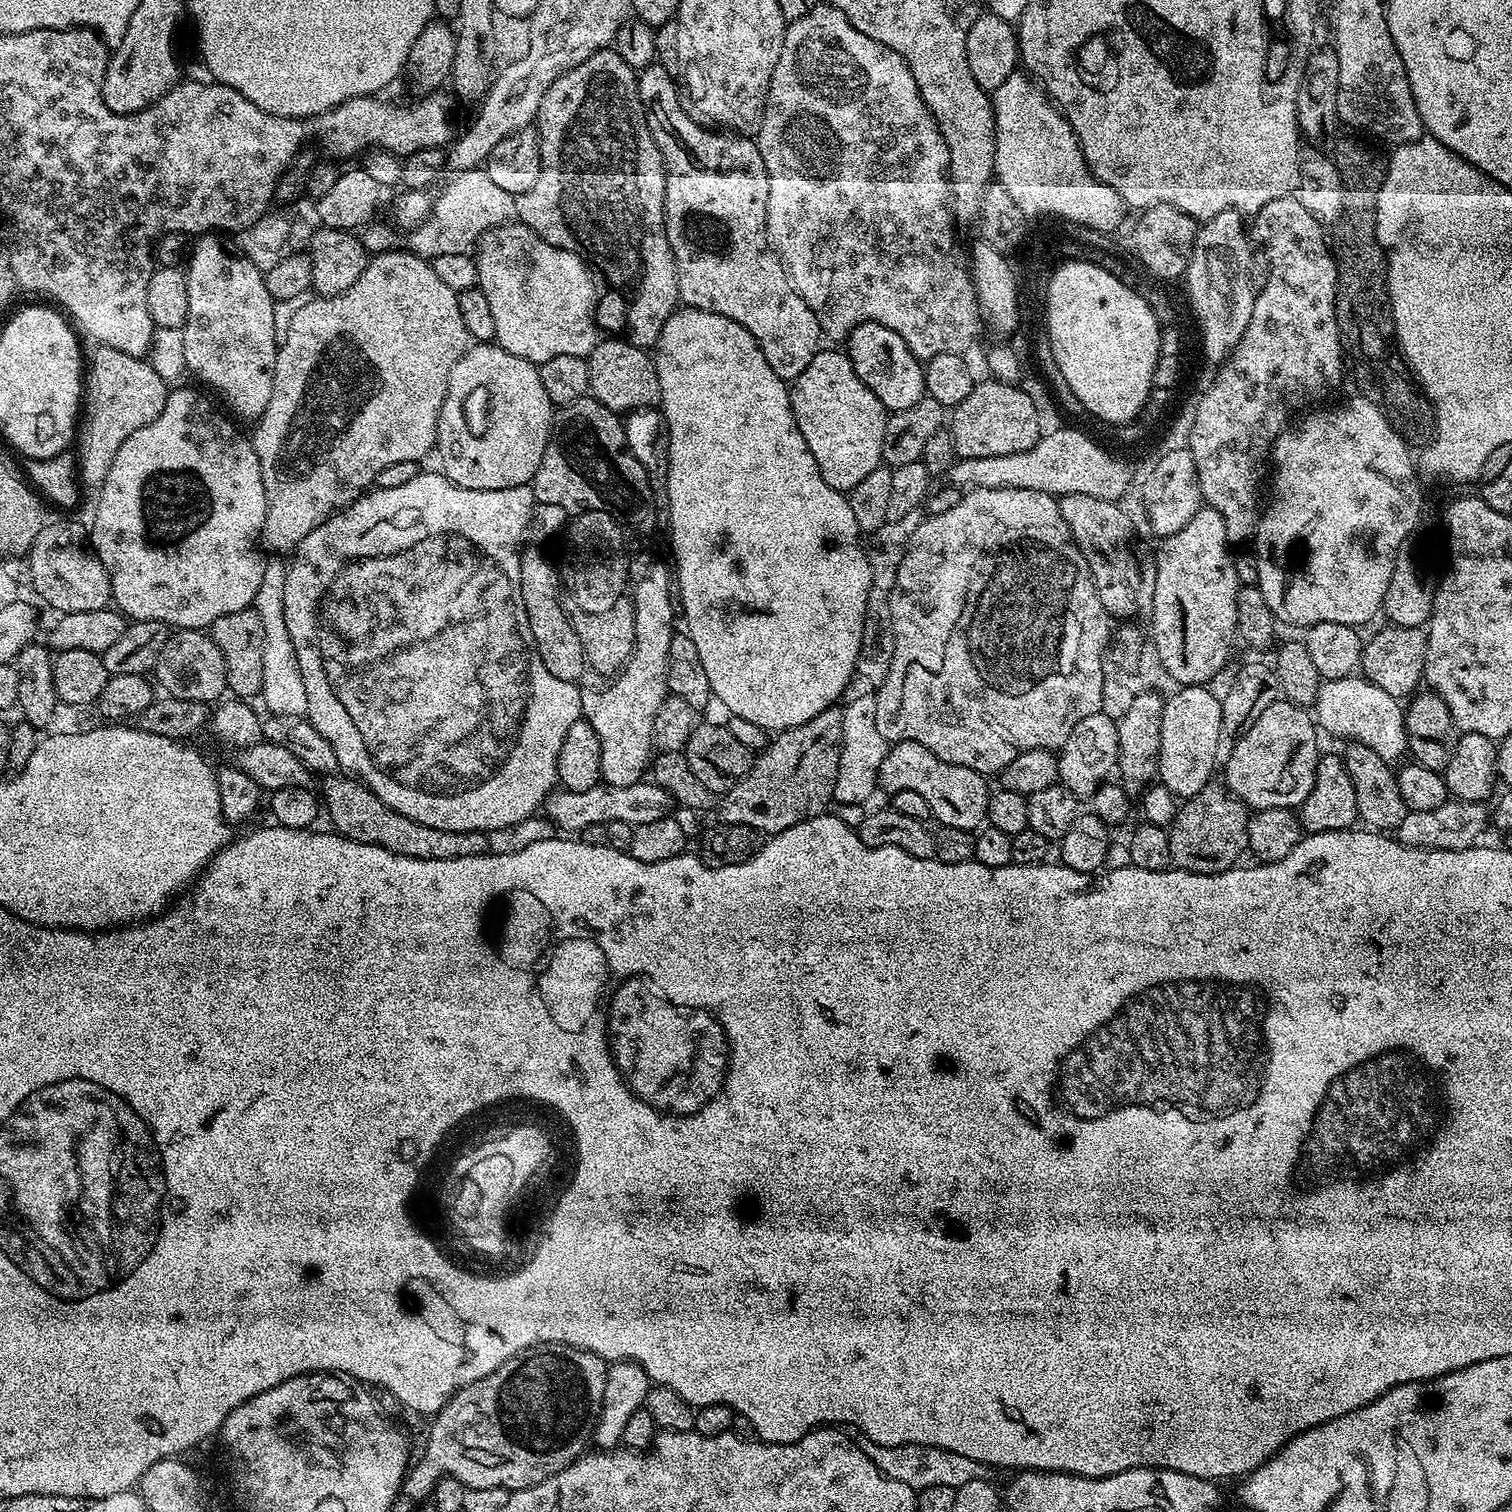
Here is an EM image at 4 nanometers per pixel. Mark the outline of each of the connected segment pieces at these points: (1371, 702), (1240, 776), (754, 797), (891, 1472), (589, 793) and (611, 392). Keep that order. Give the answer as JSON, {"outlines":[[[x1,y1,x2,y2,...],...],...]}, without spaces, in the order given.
{"outlines":[[[1353,674,1342,679,1324,680,1314,705,1317,725,1340,738,1370,746,1384,761,1394,764,1409,749,1405,709,1381,687,1374,686,1364,677]],[[1278,698,1258,717,1258,722,1235,741,1228,761,1223,761,1222,783,1231,795,1250,810,1261,808,1299,809,1300,803,1314,786,1316,762,1321,749,1316,749,1317,725,1307,707]],[[833,706,810,718,810,722,777,731,753,759,746,775,729,792,719,797,719,819,725,824,754,826,761,834,775,834,790,830,790,826,798,826,798,822,812,816,821,815,827,809,824,807,833,799,832,784,838,774,840,743,843,738,843,712,843,707]],[[869,1440,862,1444,865,1454,894,1482,906,1482,914,1490,926,1486,950,1486,956,1489,962,1486,962,1482,974,1482,975,1480,990,1480,1000,1486,1005,1483,1006,1472,1002,1468,993,1468,990,1464,979,1464,974,1458,962,1458,962,1454,954,1454,950,1450,942,1450,938,1446,926,1446,925,1444,903,1444,902,1446,882,1446]],[[601,782,590,786,590,790,577,792,553,790,548,793,542,808,545,813,548,811,549,818,558,827,568,831,565,833,579,834,586,826,598,826,610,822,626,822,633,826,642,822,654,822,673,811,674,801,669,792,651,782,641,782,634,786,610,786]],[[626,338,604,339,595,344,586,358,590,370,588,390,592,397,617,414,635,412,641,408,656,408,660,402,660,383,655,359]]]}

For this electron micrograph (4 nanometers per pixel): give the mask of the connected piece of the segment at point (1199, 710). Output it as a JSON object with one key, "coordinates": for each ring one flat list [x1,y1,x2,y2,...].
{"coordinates":[[1180,686,1177,692,1170,695,1164,701,1162,710,1162,738,1160,739,1160,771,1158,773,1159,783,1167,786,1172,795,1177,798,1196,796,1213,779,1212,771,1217,771,1216,751,1220,748,1222,733,1220,723,1222,722,1222,706,1220,699,1216,697,1211,687,1208,686]]}

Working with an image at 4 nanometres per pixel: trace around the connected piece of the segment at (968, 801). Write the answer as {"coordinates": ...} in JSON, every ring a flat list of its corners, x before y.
{"coordinates":[[897,740,887,749,877,770,878,784,888,794,898,790,915,790,926,798,932,811,932,820,946,828,972,832,979,829,988,818,990,787,985,773,975,772,954,762,942,762,938,754,930,754,926,746,909,740]]}

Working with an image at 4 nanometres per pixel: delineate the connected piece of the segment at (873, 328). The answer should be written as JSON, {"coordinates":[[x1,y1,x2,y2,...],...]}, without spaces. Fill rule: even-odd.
{"coordinates":[[868,320,848,333,846,343,848,357,858,378,862,378,862,382,874,390,889,413,916,408,919,400,925,399,924,364,894,330]]}

